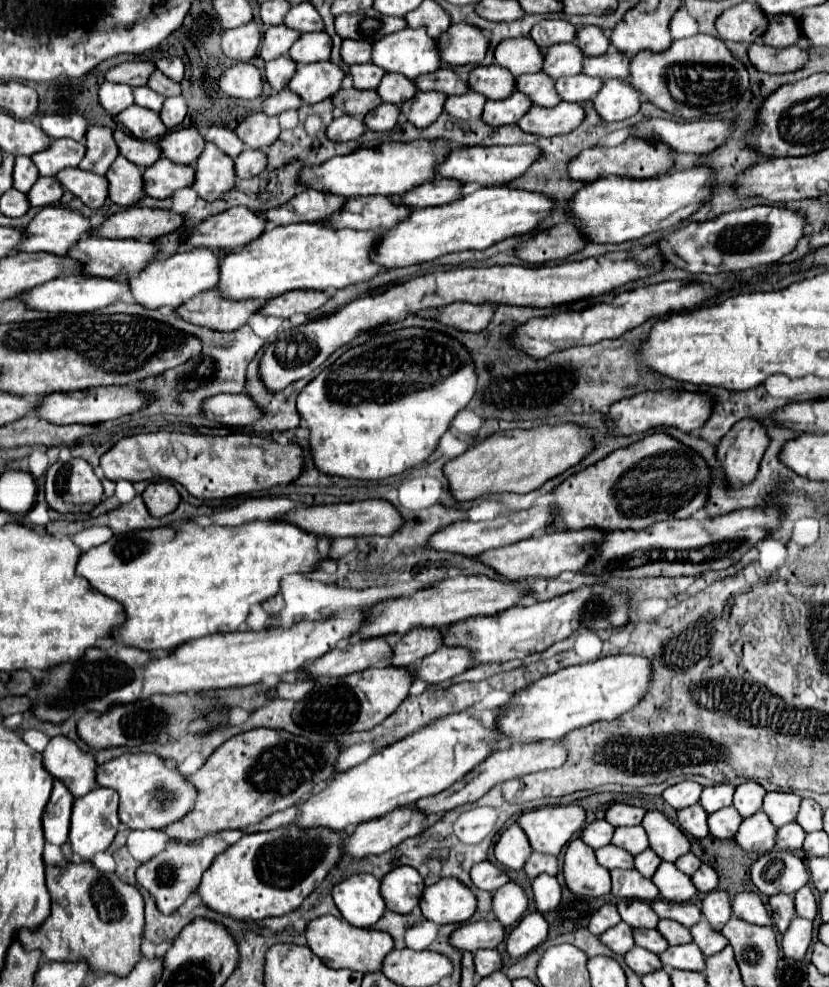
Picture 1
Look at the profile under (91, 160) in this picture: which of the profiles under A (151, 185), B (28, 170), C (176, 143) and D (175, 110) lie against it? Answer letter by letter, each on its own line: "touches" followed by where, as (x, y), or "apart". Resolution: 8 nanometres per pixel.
A: apart
B: apart
C: apart
D: apart

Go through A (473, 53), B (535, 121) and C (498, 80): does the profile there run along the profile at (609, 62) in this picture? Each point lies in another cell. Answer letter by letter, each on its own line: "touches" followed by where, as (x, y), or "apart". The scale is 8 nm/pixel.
A: apart
B: apart
C: apart

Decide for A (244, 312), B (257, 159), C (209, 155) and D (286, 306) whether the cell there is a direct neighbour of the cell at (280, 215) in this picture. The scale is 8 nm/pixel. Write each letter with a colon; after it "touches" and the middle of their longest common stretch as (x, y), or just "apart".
A: apart
B: apart
C: apart
D: apart

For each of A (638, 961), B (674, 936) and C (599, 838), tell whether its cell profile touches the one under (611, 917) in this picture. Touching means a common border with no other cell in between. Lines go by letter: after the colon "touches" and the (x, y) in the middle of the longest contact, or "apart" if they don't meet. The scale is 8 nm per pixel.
A: apart
B: apart
C: apart

